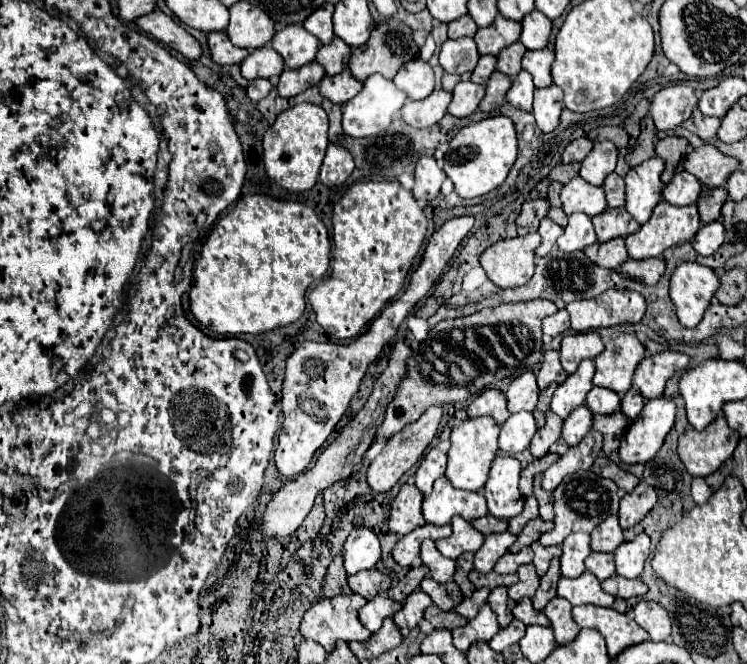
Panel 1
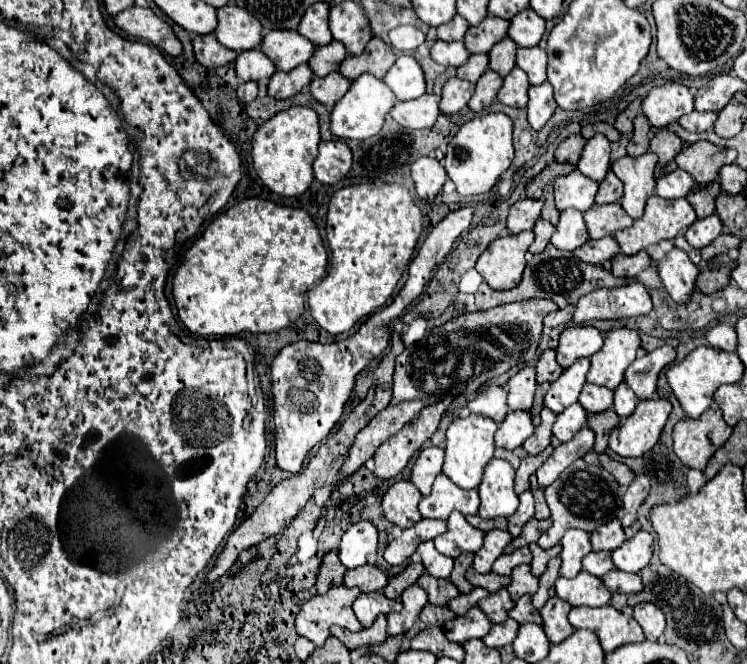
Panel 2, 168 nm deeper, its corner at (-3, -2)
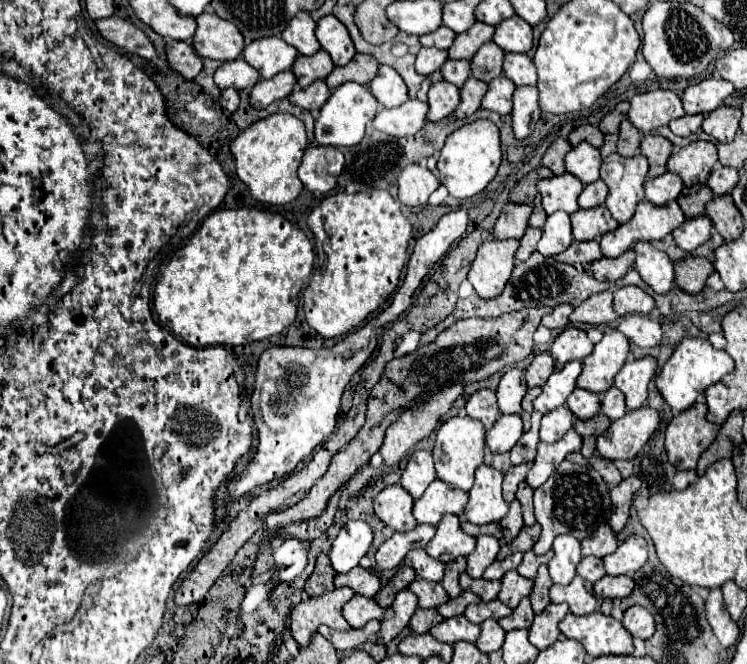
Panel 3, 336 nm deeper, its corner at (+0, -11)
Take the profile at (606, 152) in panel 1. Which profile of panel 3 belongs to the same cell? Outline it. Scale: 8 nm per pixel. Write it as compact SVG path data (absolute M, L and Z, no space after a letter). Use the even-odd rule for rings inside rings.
M578 144L566 154L564 166L568 172L572 172L582 184L592 184L600 178L600 152L592 148L590 144Z

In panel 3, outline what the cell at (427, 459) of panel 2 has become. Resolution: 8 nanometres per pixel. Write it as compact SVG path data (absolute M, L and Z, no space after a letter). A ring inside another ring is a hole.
M414 450L406 462L406 468L400 476L400 486L412 494L412 498L418 500L418 496L424 494L428 484L436 478L434 472L434 460L432 454L426 450Z

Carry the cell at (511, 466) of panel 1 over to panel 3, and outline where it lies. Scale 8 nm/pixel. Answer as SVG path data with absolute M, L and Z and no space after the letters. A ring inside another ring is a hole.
M482 464L476 468L476 480L468 492L468 504L464 516L472 524L500 522L508 514L508 504L502 498L502 474Z

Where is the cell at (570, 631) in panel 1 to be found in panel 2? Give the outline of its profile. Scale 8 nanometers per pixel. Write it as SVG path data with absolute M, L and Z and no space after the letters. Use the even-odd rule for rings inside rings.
M551 597L545 607L541 609L543 617L543 629L553 645L565 641L575 629L567 623L567 615L571 611L571 605L559 597Z

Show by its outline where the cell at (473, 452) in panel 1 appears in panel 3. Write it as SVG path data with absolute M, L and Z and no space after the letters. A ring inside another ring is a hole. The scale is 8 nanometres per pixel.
M454 416L442 422L442 426L436 432L436 442L432 450L432 456L436 462L436 476L442 482L468 492L474 482L474 470L482 464L482 458L484 458L484 446L486 446L484 434L486 434L484 426L470 416Z

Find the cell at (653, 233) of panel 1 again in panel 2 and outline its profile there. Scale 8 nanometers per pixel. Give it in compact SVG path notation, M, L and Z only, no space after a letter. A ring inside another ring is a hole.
M653 195L653 197L649 197L649 201L645 205L645 215L641 219L637 219L633 223L633 227L617 231L615 239L617 239L619 247L621 247L621 253L625 253L625 255L637 255L639 251L643 251L649 245L655 245L655 243L659 243L663 239L675 239L677 235L685 233L695 221L697 221L697 215L695 215L695 211L693 211L693 207L689 205L687 199L669 201L669 199Z

